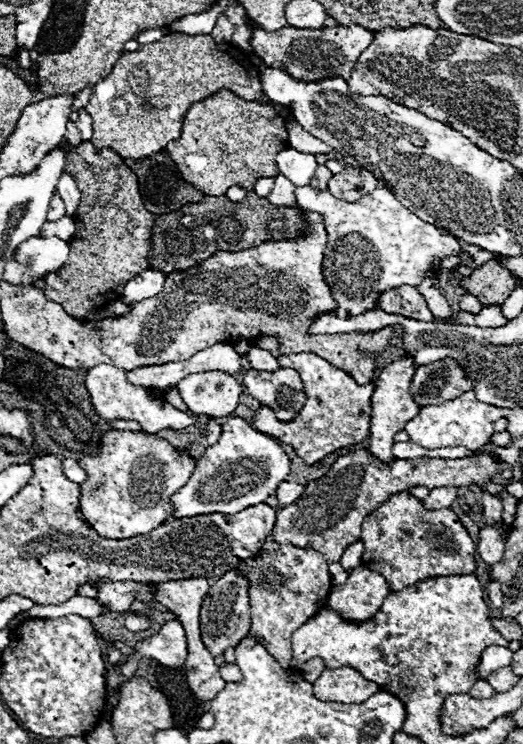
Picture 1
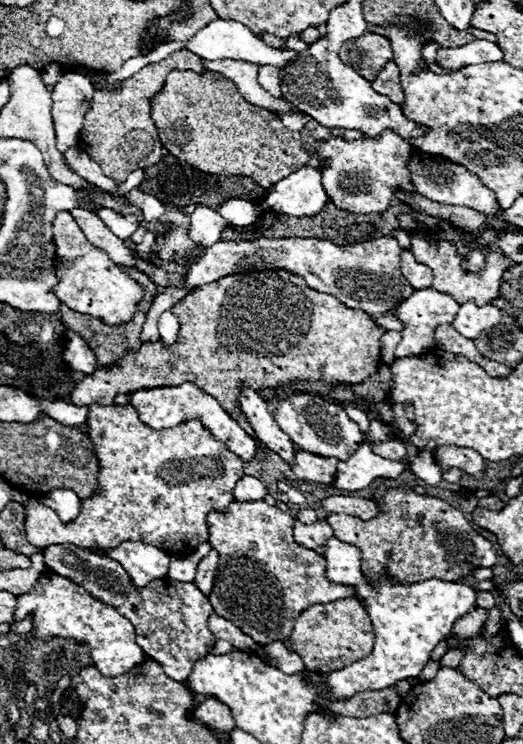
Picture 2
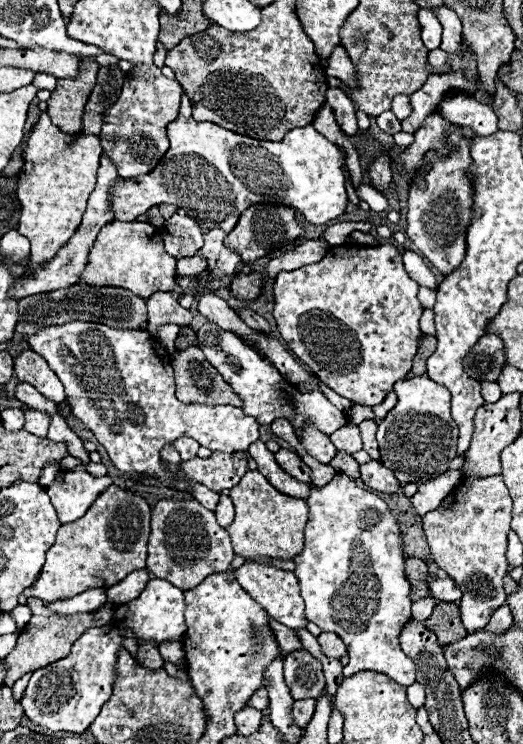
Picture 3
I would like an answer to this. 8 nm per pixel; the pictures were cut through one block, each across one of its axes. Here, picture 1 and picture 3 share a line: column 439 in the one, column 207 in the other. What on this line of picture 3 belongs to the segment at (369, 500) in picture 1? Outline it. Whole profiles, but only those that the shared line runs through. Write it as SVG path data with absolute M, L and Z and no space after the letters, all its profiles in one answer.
M214 452L210 458L196 456L194 460L182 460L180 472L214 492L222 492L234 488L246 474L246 456L244 452Z

